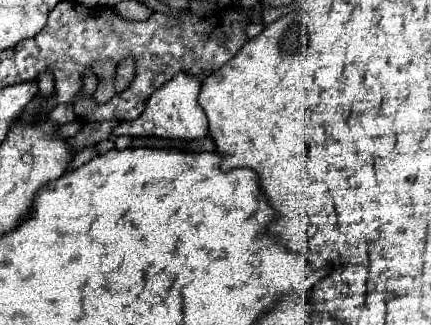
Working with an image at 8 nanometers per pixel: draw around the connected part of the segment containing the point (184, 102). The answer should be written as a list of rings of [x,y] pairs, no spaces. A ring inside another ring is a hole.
[[[177,74],[173,80],[163,84],[163,88],[159,88],[147,100],[145,112],[137,120],[121,122],[113,130],[113,134],[115,136],[171,138],[171,140],[197,140],[197,138],[209,136],[207,116],[197,102],[199,90],[201,90],[201,84],[197,78],[187,76],[187,74]]]

